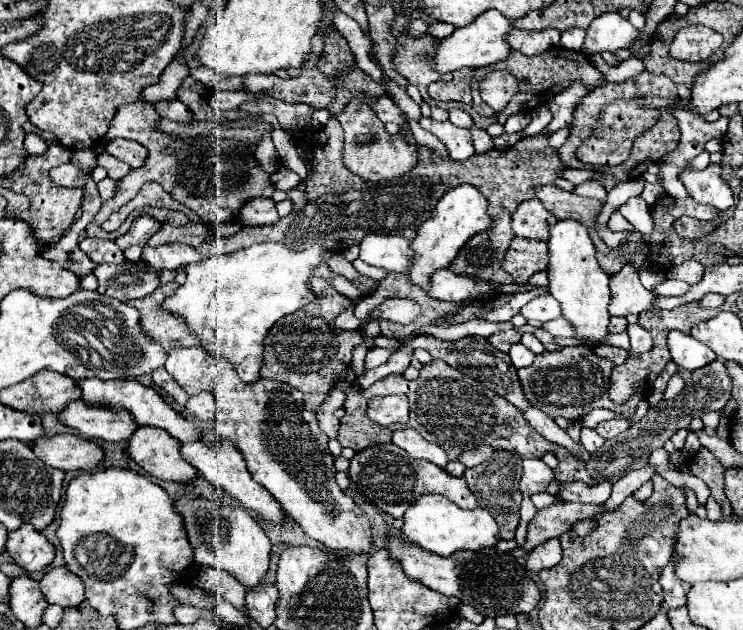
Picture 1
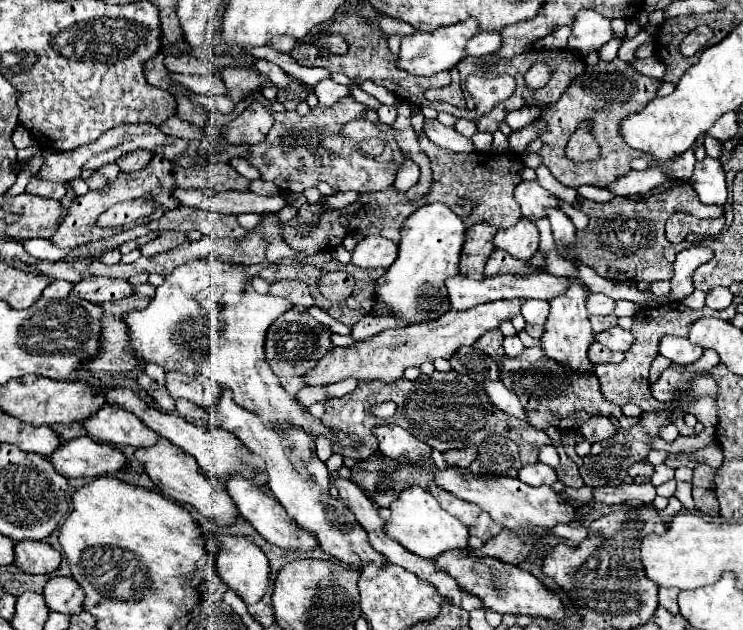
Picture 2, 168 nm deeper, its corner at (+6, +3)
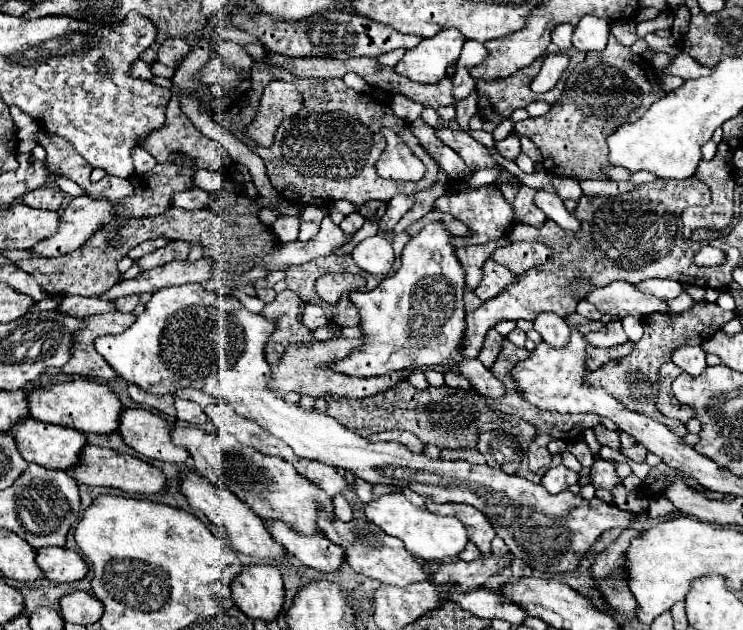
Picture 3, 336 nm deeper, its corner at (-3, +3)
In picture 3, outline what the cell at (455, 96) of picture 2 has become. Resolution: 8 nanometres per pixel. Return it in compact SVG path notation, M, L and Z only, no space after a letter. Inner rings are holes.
M470 94L456 102L456 122L462 130L468 130L468 120L476 114L476 94Z

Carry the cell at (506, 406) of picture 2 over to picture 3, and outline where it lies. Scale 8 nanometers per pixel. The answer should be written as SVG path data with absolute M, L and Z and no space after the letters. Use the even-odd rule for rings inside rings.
M434 220L434 222L426 224L406 244L406 248L402 252L402 266L394 276L384 278L374 290L350 294L350 300L360 310L360 316L362 316L360 326L362 326L364 338L368 342L360 350L356 350L350 356L346 356L344 360L336 362L334 370L344 372L348 376L368 378L368 376L382 376L392 370L404 370L404 368L414 368L414 366L434 366L434 364L444 364L448 360L456 360L458 366L452 370L458 370L462 376L466 376L470 380L470 384L482 396L502 398L502 394L506 394L506 388L502 386L502 382L498 382L498 378L494 378L494 374L478 358L462 360L462 356L458 354L458 346L460 346L460 340L464 334L464 300L462 300L464 270L454 254L456 248L452 246L452 240L454 240L454 234L446 228L446 224L442 220Z

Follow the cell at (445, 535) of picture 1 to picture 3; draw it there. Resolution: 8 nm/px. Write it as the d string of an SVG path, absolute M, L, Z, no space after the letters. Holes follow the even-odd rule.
M402 492L386 494L378 500L368 502L364 506L364 512L366 512L366 518L370 522L374 522L376 526L380 526L386 534L400 538L404 542L406 550L410 550L410 554L418 554L418 558L424 558L424 560L438 560L438 558L446 558L446 556L454 558L460 552L464 552L464 548L468 544L466 528L462 526L462 522L458 518L432 514L430 510L408 502Z

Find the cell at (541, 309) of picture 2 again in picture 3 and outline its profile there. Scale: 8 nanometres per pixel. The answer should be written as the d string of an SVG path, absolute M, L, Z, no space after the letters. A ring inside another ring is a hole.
M542 312L534 320L534 330L542 334L542 338L552 346L564 346L570 336L570 328L566 324L566 318L554 314L554 312Z

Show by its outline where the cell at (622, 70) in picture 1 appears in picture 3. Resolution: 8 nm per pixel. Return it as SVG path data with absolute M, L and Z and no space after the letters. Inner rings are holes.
M680 52L680 56L674 56L668 66L660 68L660 72L668 74L668 76L680 76L684 80L690 80L690 78L708 76L710 68L698 66L698 62L694 62L694 58L690 58L686 52Z

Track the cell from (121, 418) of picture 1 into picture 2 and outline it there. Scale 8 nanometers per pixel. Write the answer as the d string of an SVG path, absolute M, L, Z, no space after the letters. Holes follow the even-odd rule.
M105 404L95 416L85 420L83 424L95 440L121 446L149 448L159 438L159 434L149 430L139 418L135 418L135 414L113 404Z

